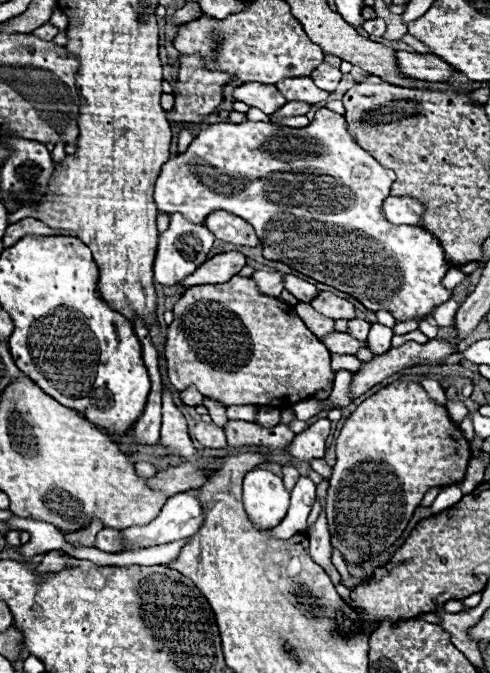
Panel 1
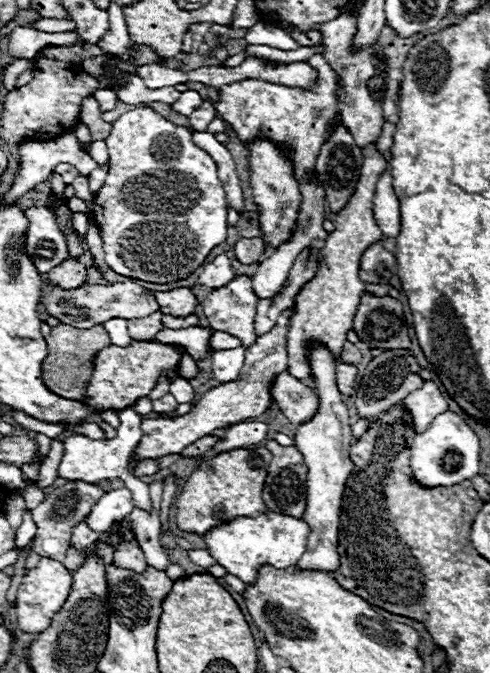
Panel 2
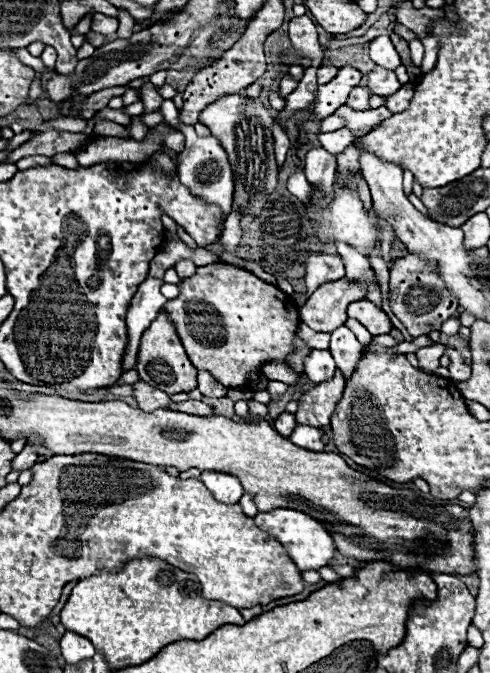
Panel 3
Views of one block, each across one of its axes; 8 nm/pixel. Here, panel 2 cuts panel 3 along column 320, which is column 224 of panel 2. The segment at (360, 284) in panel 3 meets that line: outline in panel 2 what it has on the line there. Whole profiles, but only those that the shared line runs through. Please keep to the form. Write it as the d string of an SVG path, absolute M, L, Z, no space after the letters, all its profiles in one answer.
M236 276L226 286L212 290L202 300L202 310L210 328L240 338L242 346L248 348L252 342L256 342L254 336L256 302L258 298L252 290L252 278Z

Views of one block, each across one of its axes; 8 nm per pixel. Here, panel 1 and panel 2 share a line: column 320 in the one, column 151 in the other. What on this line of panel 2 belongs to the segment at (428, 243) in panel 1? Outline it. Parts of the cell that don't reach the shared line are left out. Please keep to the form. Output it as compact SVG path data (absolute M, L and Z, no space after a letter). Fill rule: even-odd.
M136 108L122 114L114 122L106 146L110 170L92 208L104 242L106 264L120 276L154 284L188 278L204 264L210 250L226 240L228 206L216 162L192 142L190 130L162 118L152 108ZM142 174L154 176L154 184L126 184ZM144 224L152 224L156 232L130 232Z

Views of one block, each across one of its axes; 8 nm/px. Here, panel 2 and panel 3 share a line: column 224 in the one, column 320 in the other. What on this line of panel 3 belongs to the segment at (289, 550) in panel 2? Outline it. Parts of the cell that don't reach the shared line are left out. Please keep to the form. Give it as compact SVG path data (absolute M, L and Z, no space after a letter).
M280 508L280 510L270 510L270 512L258 512L254 516L254 522L260 530L272 534L290 550L290 558L296 562L300 572L320 570L324 566L330 566L330 560L336 556L336 544L334 544L330 532L316 518L312 518L300 510Z

